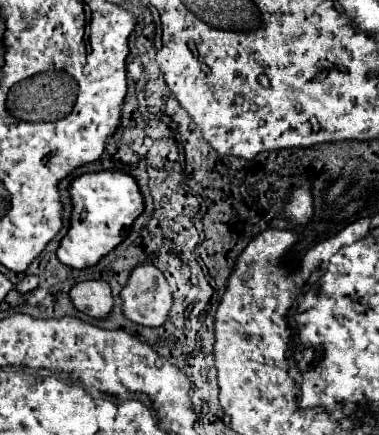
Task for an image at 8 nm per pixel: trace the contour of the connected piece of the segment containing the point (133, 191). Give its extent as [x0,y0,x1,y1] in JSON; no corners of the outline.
[56,171,144,269]

